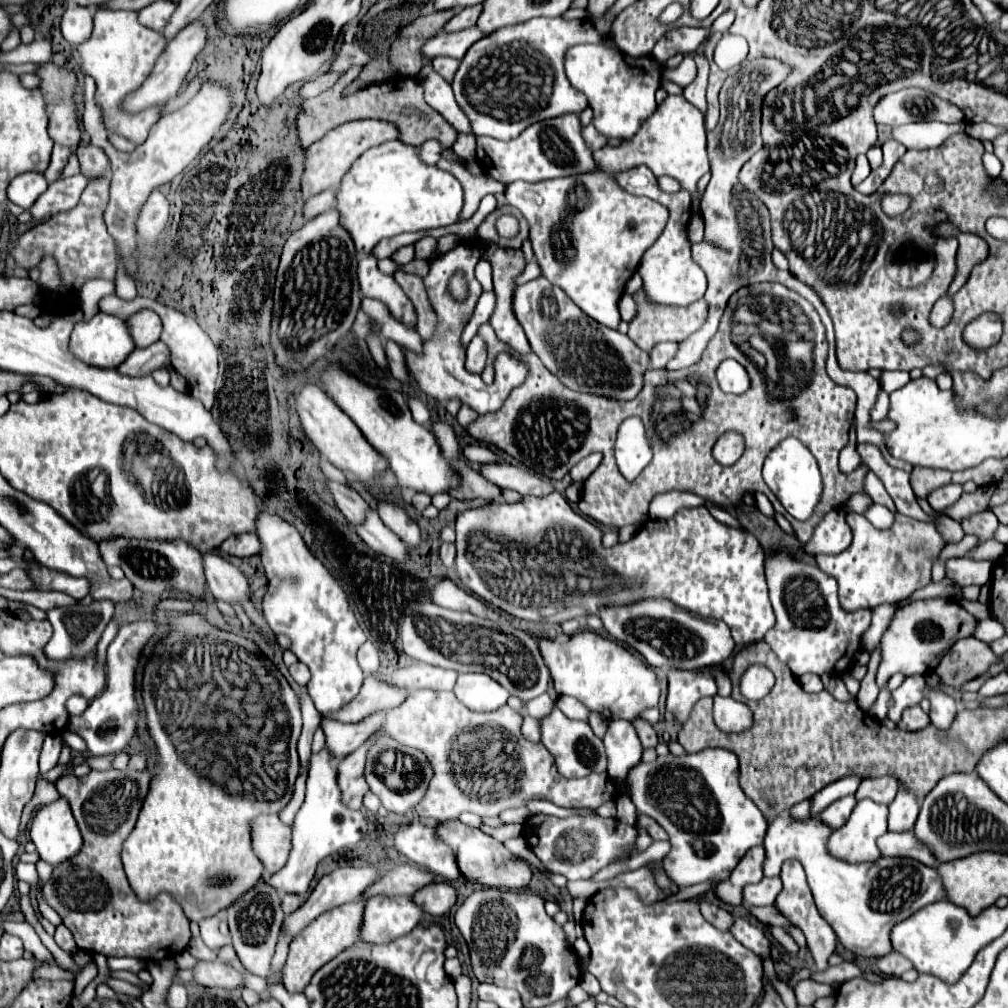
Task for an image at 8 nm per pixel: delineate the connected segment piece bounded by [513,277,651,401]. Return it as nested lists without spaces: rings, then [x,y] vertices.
[[[545,277],[519,285],[513,309],[525,329],[533,353],[565,387],[613,401],[631,401],[641,393],[643,375],[651,365],[649,355],[627,335],[603,327],[589,315],[583,315],[583,311],[579,311],[579,307],[575,307],[575,303],[571,303],[571,299]]]

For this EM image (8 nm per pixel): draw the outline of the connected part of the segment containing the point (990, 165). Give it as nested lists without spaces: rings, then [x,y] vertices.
[[[985,153],[983,155],[983,169],[989,177],[997,177],[1002,170],[1002,163],[995,153]]]

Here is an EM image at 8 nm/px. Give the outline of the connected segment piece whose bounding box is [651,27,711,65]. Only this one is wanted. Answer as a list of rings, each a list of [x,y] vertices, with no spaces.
[[[677,27],[677,29],[671,29],[663,39],[657,41],[651,55],[661,65],[677,53],[691,55],[707,39],[709,33],[711,33],[711,29],[705,29],[705,27]]]

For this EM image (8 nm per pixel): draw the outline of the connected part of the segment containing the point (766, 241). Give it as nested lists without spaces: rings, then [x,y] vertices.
[[[759,57],[743,67],[739,67],[731,77],[727,77],[725,85],[719,93],[719,105],[721,105],[721,119],[719,125],[707,133],[707,151],[711,161],[711,181],[705,189],[705,195],[701,199],[701,215],[705,221],[705,237],[701,243],[693,245],[693,259],[695,263],[707,273],[707,293],[705,299],[709,301],[709,319],[703,329],[699,329],[695,335],[679,343],[677,357],[667,363],[669,371],[687,369],[695,365],[703,351],[707,349],[709,339],[717,333],[719,321],[723,317],[725,305],[729,297],[739,291],[741,287],[747,287],[757,281],[769,281],[777,277],[777,267],[771,261],[773,241],[771,241],[771,217],[769,209],[763,201],[759,201],[755,195],[747,193],[739,183],[739,171],[741,171],[741,159],[753,157],[763,147],[761,137],[761,105],[765,95],[783,83],[787,75],[793,69],[779,61],[769,57]]]

